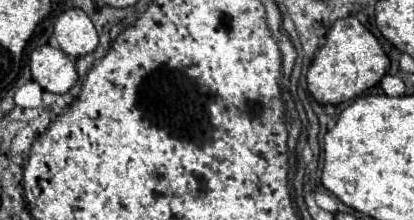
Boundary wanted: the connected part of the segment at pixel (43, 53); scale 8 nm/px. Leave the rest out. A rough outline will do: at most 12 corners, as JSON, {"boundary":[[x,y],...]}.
{"boundary":[[39,45],[29,59],[33,81],[67,93],[77,83],[75,61]]}

